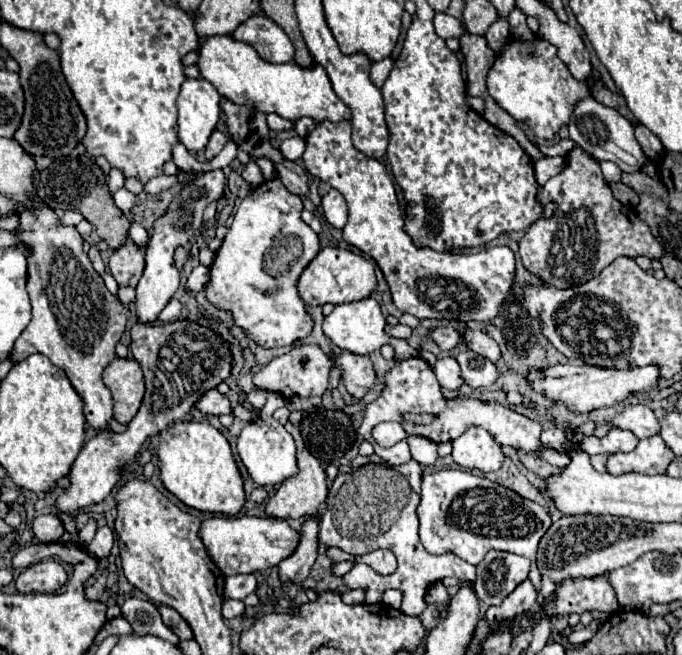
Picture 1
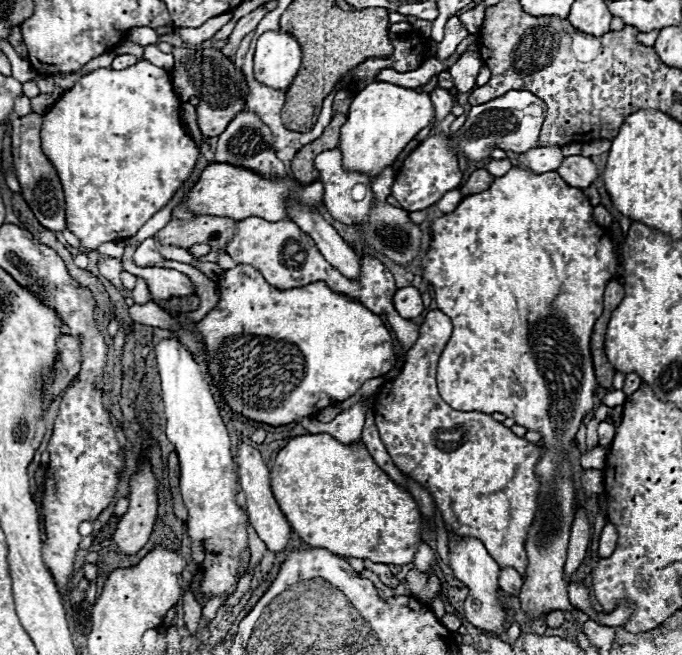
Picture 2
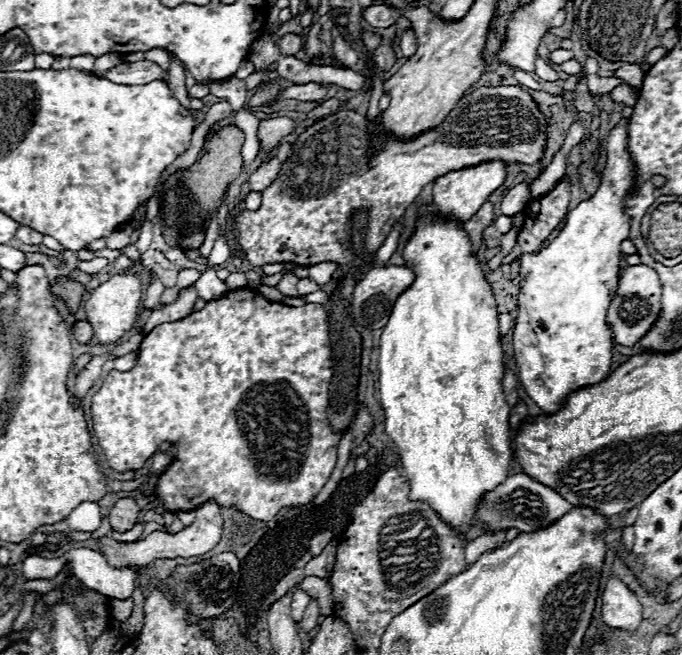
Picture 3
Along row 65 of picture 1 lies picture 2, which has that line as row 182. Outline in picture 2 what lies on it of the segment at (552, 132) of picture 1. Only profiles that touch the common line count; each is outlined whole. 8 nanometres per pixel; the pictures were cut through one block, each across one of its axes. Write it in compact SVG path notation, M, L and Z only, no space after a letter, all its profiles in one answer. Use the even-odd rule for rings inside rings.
M510 168L508 174L494 178L494 182L490 184L488 190L480 192L480 194L470 194L466 198L462 198L462 202L456 206L454 212L444 214L442 218L432 220L430 226L430 246L426 250L426 254L422 256L422 280L428 282L434 288L434 300L438 304L438 310L442 310L446 316L450 316L452 324L454 324L454 332L440 356L438 362L438 390L440 396L454 408L460 412L484 412L484 414L494 414L500 412L506 418L512 418L518 426L524 426L526 430L534 430L542 436L542 446L544 446L544 454L540 458L540 462L534 468L534 474L540 482L540 490L538 490L538 510L534 514L534 522L528 528L526 534L526 556L528 556L528 568L524 574L524 584L520 588L518 600L520 600L520 608L526 614L528 620L538 620L542 616L548 616L554 610L570 610L570 602L568 602L568 584L570 580L564 576L564 564L566 564L566 556L568 556L568 538L570 538L570 530L572 530L572 522L574 522L574 480L572 480L572 462L570 462L570 444L584 420L584 416L596 408L598 400L594 400L596 394L596 378L594 378L594 366L592 366L592 356L590 356L590 334L594 328L594 322L602 316L602 298L604 298L604 290L606 284L612 280L612 276L616 274L616 256L614 256L614 246L610 236L594 222L592 216L592 204L588 202L588 198L584 196L584 192L580 188L572 188L568 186L558 172L546 172L546 174L532 174L520 168Z

